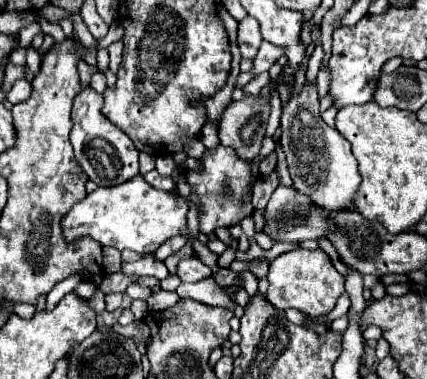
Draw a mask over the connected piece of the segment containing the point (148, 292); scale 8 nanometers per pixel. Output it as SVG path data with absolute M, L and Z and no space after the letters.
M132 283L132 285L126 289L126 293L128 293L132 299L144 299L144 301L148 301L148 299L152 297L152 289L142 287L142 285L136 285L136 283Z

